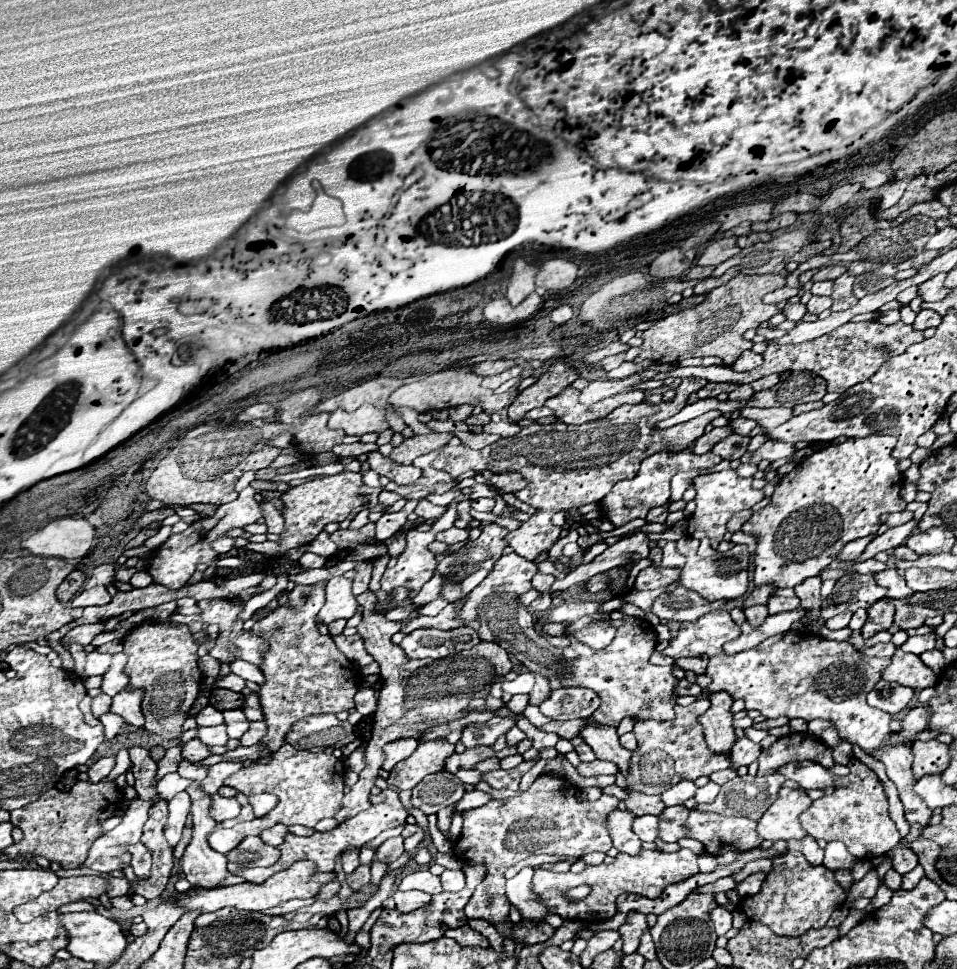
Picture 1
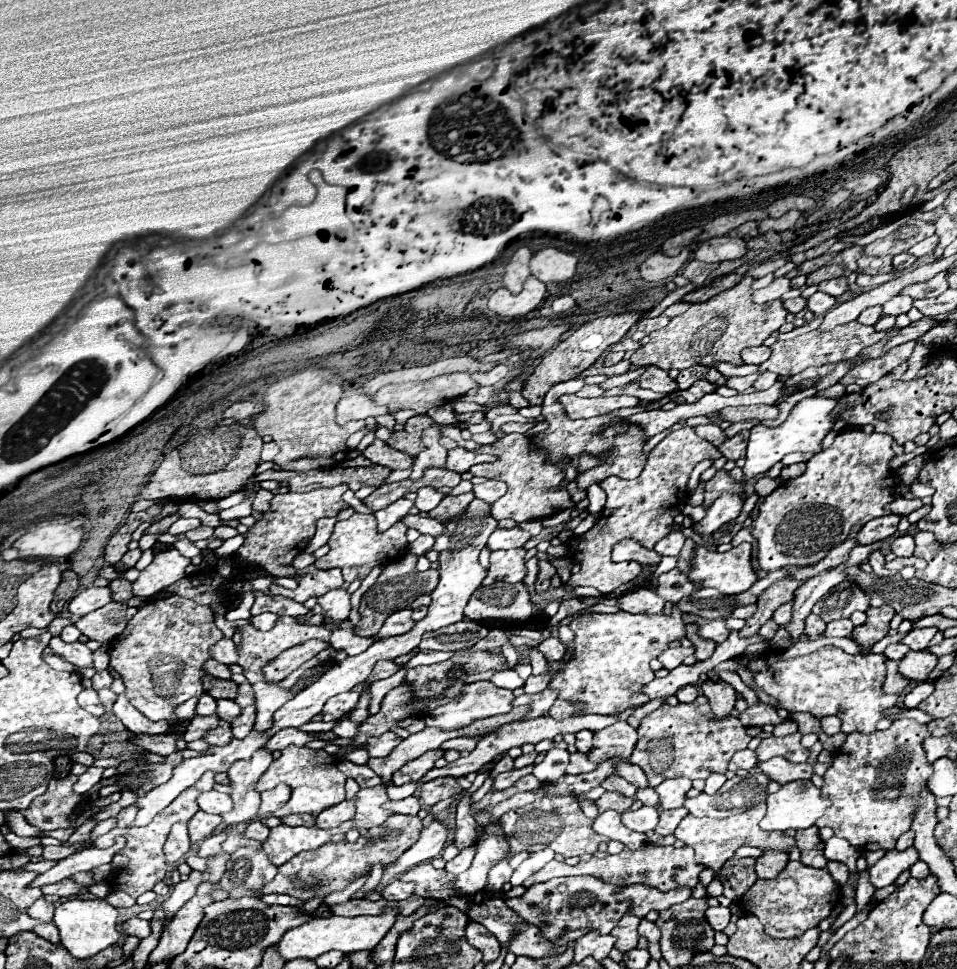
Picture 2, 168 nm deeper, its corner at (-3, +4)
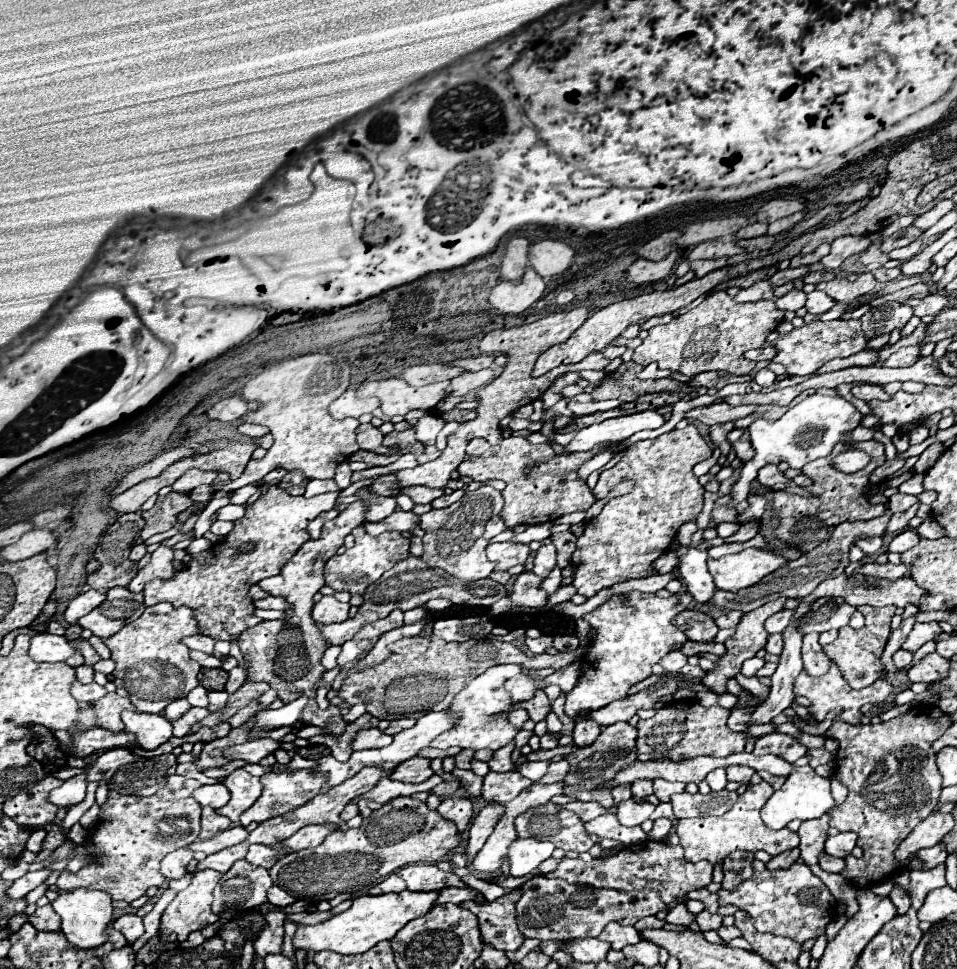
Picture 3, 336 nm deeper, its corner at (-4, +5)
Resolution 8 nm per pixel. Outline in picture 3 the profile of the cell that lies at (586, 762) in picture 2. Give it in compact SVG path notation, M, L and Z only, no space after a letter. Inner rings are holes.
M556 760L556 762L550 762L548 772L546 772L546 774L544 774L538 782L542 782L542 784L560 782L560 780L564 780L566 772L568 772L568 762L566 762L566 760Z

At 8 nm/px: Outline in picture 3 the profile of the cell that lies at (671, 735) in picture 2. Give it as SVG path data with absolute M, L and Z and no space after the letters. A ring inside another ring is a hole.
M674 702L660 708L652 718L638 722L638 758L654 760L668 756L670 760L686 760L696 756L724 758L734 752L742 752L746 738L740 732L732 732L726 726L730 710L712 706L704 708L698 702Z

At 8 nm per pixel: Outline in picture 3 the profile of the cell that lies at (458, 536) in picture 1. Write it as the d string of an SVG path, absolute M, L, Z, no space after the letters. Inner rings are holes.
M398 510L398 512L390 514L388 518L384 518L382 522L376 522L376 524L362 522L362 526L364 526L364 530L370 536L378 536L382 532L408 532L408 530L412 530L412 528L418 526L418 520L420 518L414 512L402 512L402 510Z

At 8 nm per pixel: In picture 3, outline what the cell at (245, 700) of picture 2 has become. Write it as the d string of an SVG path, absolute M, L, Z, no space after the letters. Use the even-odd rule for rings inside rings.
M240 666L232 668L232 670L230 670L230 676L228 676L228 682L226 682L226 692L228 692L228 694L236 692L236 690L244 684L244 680L246 680L246 670L240 668Z

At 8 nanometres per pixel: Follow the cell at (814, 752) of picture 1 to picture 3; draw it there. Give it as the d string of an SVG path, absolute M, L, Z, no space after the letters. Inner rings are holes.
M774 732L774 734L766 734L762 738L756 740L754 746L754 754L762 756L762 754L774 754L780 756L786 762L796 762L798 758L802 758L806 754L806 746L802 746L796 738Z

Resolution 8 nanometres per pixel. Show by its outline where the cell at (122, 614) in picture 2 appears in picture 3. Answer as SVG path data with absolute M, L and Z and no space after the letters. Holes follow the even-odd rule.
M110 588L106 590L106 600L90 614L82 616L78 624L92 630L92 634L98 638L108 638L118 632L122 624L128 624L130 620L136 620L140 616L140 612L144 610L142 600L142 594L134 594L128 588Z

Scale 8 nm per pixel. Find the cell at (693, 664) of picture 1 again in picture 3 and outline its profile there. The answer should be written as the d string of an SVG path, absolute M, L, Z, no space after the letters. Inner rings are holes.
M684 610L676 614L672 622L688 636L688 640L696 640L696 642L712 642L712 638L718 632L716 622L708 614L698 610Z

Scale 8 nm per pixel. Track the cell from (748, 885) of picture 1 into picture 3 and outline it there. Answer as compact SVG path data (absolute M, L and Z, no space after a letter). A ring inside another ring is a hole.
M792 848L792 850L788 850L788 852L782 852L782 854L778 854L776 858L772 858L766 866L770 868L770 870L776 870L776 868L790 868L796 860L800 858L800 850L798 848Z

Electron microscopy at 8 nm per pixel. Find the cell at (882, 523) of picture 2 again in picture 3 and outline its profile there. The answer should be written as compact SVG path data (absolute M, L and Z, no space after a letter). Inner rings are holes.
M920 502L914 504L914 506L912 506L910 510L906 510L906 512L898 512L898 514L894 514L894 516L890 518L890 524L888 524L888 530L886 530L886 532L890 532L890 534L898 534L898 532L902 532L902 530L908 526L908 522L916 516L918 506L920 506Z

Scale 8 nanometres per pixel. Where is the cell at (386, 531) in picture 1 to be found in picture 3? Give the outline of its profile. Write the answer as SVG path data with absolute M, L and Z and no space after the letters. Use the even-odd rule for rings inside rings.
M360 488L356 492L356 496L360 498L360 502L366 504L366 520L368 522L384 520L396 508L396 498L382 498L382 496L374 494L372 490L366 490L366 488Z

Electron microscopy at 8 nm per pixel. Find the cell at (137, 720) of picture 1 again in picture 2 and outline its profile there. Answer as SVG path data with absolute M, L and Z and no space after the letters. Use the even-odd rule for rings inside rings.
M125 695L117 697L117 701L113 705L113 713L123 721L123 725L129 731L133 731L137 735L143 735L143 733L157 735L157 733L167 733L167 729L169 729L167 721L151 721L151 719L147 719L141 711L137 711L129 703L129 699Z

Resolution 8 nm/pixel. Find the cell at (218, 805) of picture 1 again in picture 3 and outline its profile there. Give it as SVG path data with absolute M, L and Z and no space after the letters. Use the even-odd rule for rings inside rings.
M224 784L200 786L192 796L200 806L210 806L210 808L220 808L230 800L230 792Z

